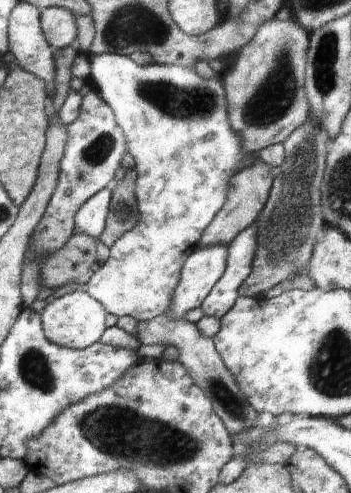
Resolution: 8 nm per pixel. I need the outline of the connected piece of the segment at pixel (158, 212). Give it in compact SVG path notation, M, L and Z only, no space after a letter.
M101 54L89 55L90 74L89 83L98 90L99 96L115 113L115 120L118 121L123 135L127 139L127 154L133 161L133 168L138 173L135 183L135 192L138 197L139 222L132 230L125 233L113 246L110 246L110 258L104 265L93 273L91 279L84 286L84 291L94 300L98 300L106 309L108 314L115 316L133 317L140 322L141 320L152 320L157 316L162 316L172 311L175 291L178 289L182 280L183 267L187 259L192 255L199 243L202 241L204 231L207 230L215 220L215 216L222 210L227 197L230 195L229 188L231 180L240 171L240 165L245 160L250 160L251 155L243 149L243 137L235 131L230 121L230 109L227 108L227 93L223 87L221 77L203 78L195 71L194 67L176 66L175 64L149 64L142 66L136 64L130 55Z

